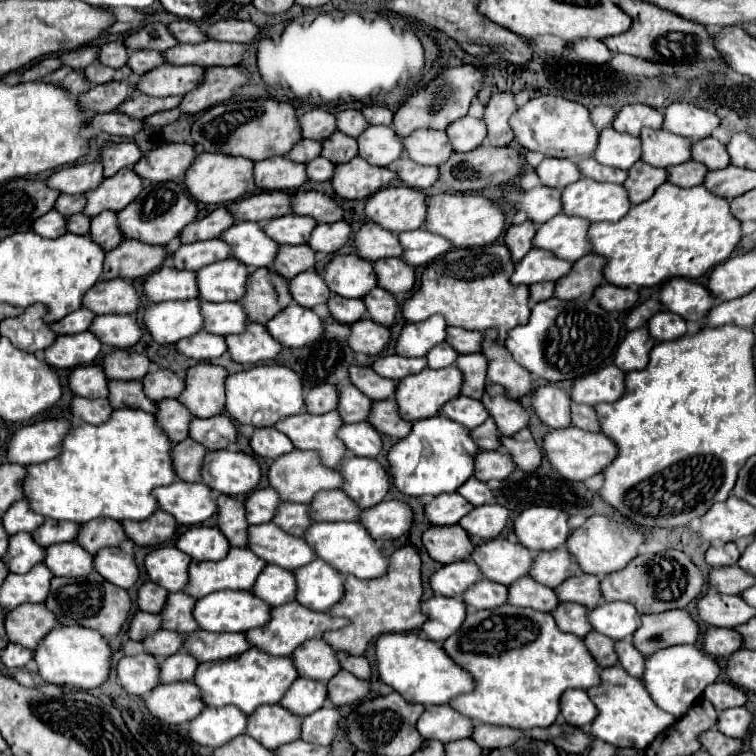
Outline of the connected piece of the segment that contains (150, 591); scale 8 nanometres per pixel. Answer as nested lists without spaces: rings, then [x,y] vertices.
[[[145,582],[139,592],[137,592],[137,606],[143,612],[151,612],[151,614],[159,614],[161,608],[165,606],[169,592],[165,592],[165,588],[153,584],[153,582]]]

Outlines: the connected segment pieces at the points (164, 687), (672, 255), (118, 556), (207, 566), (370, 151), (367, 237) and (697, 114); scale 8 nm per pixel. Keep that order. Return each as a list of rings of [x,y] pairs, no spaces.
[[[193,682],[157,684],[145,696],[145,706],[153,718],[167,724],[185,724],[205,708],[199,688]]]
[[[671,182],[661,184],[655,194],[631,210],[619,222],[597,222],[591,224],[587,238],[591,242],[591,252],[603,256],[607,262],[603,266],[603,278],[615,286],[657,286],[675,276],[681,278],[701,278],[713,266],[725,262],[735,250],[741,238],[741,222],[729,212],[729,202],[721,196],[711,194],[703,186],[679,188]]]
[[[101,548],[93,556],[93,570],[121,588],[131,588],[139,578],[133,554],[125,554],[119,548]]]
[[[231,548],[223,560],[191,562],[185,594],[195,600],[217,590],[251,590],[265,562],[249,548]]]
[[[367,126],[357,138],[359,156],[373,166],[389,166],[403,154],[403,142],[391,126]]]
[[[369,220],[361,224],[361,228],[355,234],[355,250],[357,250],[357,256],[371,262],[375,262],[377,258],[401,256],[401,244],[397,236]]]
[[[673,102],[665,108],[663,112],[663,128],[677,134],[685,136],[691,142],[703,140],[711,136],[711,132],[719,126],[719,118],[713,112],[707,112],[703,108],[697,108],[687,102]]]

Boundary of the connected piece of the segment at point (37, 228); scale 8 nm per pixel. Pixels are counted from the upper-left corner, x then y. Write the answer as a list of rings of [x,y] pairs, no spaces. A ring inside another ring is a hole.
[[[51,210],[47,212],[45,216],[41,216],[33,226],[31,230],[37,234],[41,234],[43,238],[57,238],[57,236],[63,236],[67,230],[65,230],[65,216],[61,216],[59,212]]]

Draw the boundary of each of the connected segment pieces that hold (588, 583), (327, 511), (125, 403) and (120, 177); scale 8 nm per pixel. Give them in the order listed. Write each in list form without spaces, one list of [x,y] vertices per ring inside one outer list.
[[[593,574],[573,576],[571,580],[565,580],[565,584],[559,584],[557,588],[553,588],[553,592],[557,594],[559,602],[577,602],[589,610],[603,600],[599,578]]]
[[[341,490],[317,492],[317,496],[311,500],[309,508],[313,508],[315,522],[359,520],[359,514],[361,514],[357,504],[349,496],[345,496]]]
[[[109,380],[109,402],[113,408],[135,408],[155,414],[155,402],[143,394],[141,382],[137,380]]]
[[[121,168],[121,172],[117,172],[111,178],[105,178],[95,190],[85,192],[87,206],[83,214],[91,218],[103,210],[119,212],[131,200],[137,198],[137,192],[141,192],[141,188],[143,180],[131,168]]]

